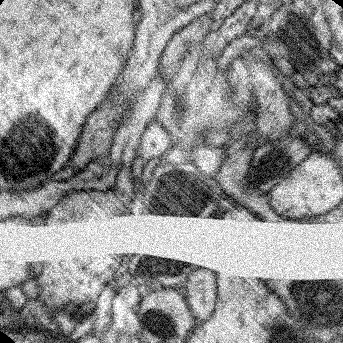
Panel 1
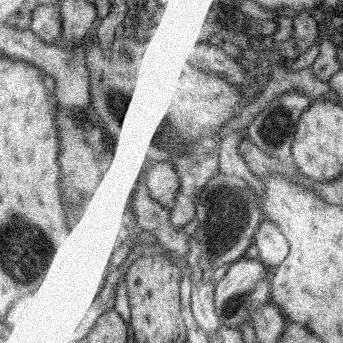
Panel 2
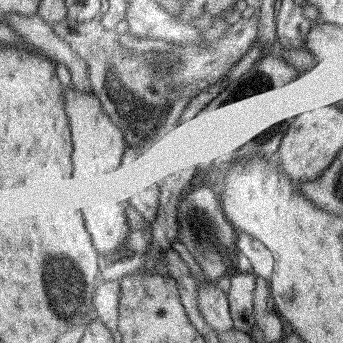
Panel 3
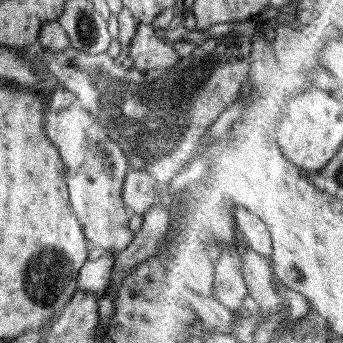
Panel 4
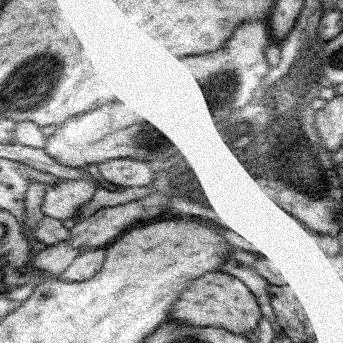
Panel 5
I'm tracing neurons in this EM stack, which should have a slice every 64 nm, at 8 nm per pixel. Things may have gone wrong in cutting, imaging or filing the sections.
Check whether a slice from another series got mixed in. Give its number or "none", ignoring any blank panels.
none

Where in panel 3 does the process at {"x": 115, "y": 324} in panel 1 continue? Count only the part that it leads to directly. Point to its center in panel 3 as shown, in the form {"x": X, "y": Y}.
{"x": 214, "y": 303}

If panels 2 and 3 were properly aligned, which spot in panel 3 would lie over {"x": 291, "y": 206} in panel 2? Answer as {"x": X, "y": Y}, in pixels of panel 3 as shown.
{"x": 265, "y": 208}

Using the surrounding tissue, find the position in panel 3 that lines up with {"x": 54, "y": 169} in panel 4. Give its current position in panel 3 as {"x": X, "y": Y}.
{"x": 60, "y": 144}

